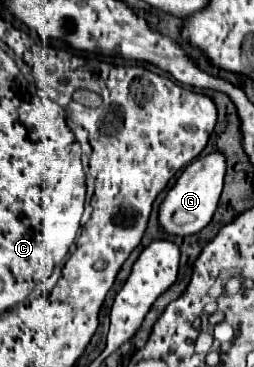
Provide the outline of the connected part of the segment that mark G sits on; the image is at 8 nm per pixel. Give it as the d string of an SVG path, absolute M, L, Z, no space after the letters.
M213 150L211 154L193 160L181 172L181 176L177 178L177 184L169 190L165 202L161 204L159 224L165 228L165 232L175 234L175 236L189 236L189 234L197 234L201 228L205 228L217 210L225 172L227 172L227 162L225 162L225 154L221 154L221 150Z

